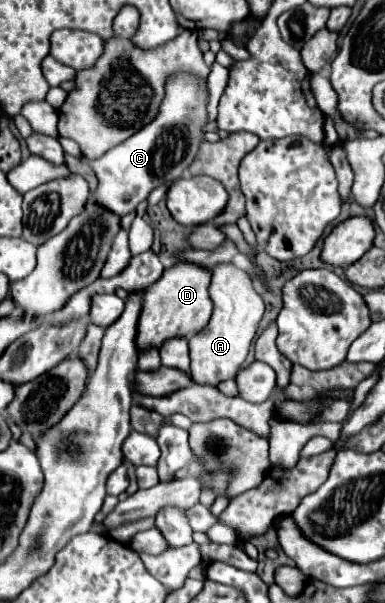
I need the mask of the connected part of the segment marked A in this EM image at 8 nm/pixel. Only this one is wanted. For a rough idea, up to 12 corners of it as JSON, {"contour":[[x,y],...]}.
{"contour":[[212,270],[214,314],[188,338],[190,376],[234,378],[264,316],[250,274]]}

